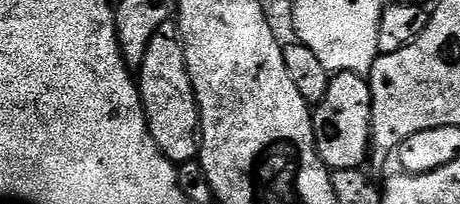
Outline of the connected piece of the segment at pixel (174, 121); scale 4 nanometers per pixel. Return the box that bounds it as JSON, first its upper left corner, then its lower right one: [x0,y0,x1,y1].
[136,29,198,165]

